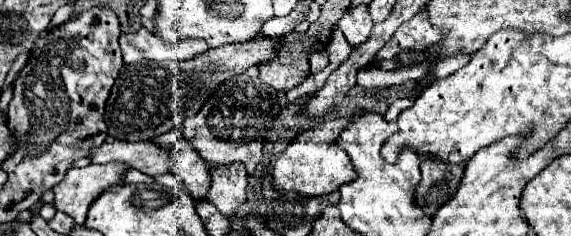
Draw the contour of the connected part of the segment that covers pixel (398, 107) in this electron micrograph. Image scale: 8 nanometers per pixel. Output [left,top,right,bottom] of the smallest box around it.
[384,97,414,122]

